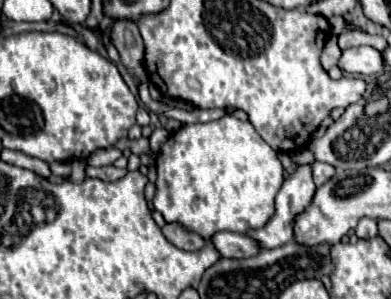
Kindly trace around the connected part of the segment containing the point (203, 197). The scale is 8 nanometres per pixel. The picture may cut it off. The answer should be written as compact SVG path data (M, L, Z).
M224 116L208 124L188 124L176 134L172 134L162 146L158 158L158 180L154 208L164 216L166 222L180 222L188 230L200 234L208 240L208 234L216 230L244 232L256 226L264 226L272 218L274 198L284 182L284 168L278 154L260 138L250 122L242 122L234 116Z

